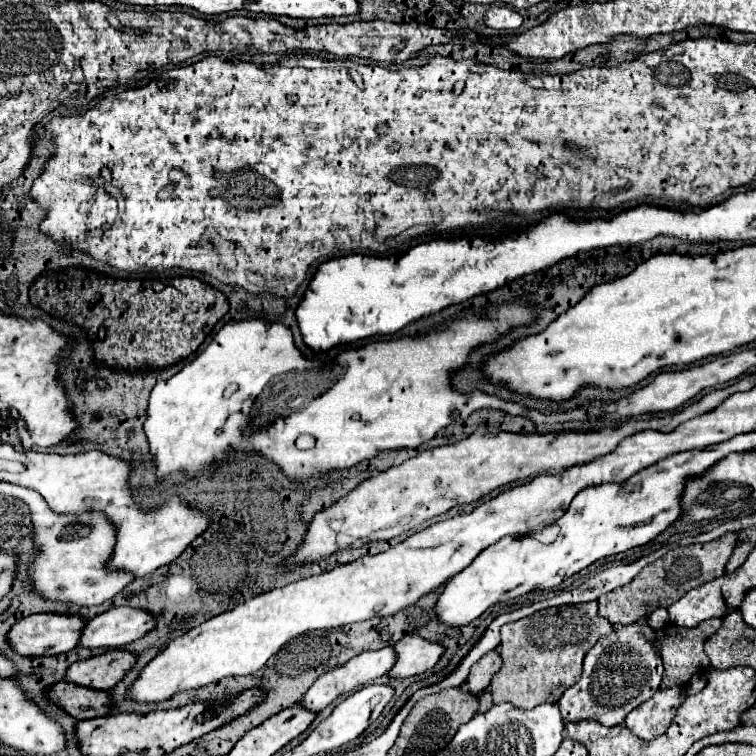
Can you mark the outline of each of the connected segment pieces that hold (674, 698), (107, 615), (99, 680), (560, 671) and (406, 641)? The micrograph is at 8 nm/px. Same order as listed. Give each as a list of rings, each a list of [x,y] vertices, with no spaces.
[[[668,688],[658,690],[648,702],[644,702],[640,708],[634,708],[624,724],[628,730],[632,730],[642,740],[654,740],[660,734],[666,732],[670,726],[676,708],[682,704],[686,692],[680,688]]]
[[[110,608],[104,614],[88,620],[78,648],[120,648],[154,628],[154,618],[138,608]]]
[[[110,650],[100,656],[92,656],[88,660],[74,662],[64,680],[72,684],[82,684],[94,690],[110,690],[116,682],[124,678],[124,674],[134,664],[134,656],[124,650]]]
[[[598,602],[548,608],[522,620],[504,624],[500,642],[500,656],[504,664],[490,684],[494,704],[510,702],[524,710],[536,708],[544,702],[556,704],[564,690],[568,690],[580,678],[586,652],[612,630],[614,626],[608,622],[608,618],[598,614]]]
[[[404,636],[394,644],[394,650],[396,662],[392,666],[392,672],[388,672],[390,678],[410,678],[424,674],[438,662],[444,652],[440,644],[432,644],[420,636]]]

